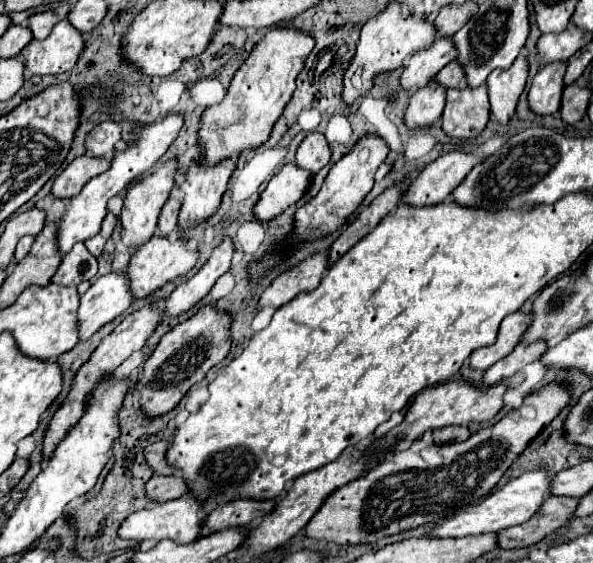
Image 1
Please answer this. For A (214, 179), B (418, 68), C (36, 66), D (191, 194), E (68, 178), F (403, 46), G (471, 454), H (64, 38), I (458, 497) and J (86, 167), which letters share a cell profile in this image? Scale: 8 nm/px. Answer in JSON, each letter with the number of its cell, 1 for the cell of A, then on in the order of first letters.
{"A":1,"B":2,"C":3,"D":1,"E":4,"F":5,"G":6,"H":3,"I":6,"J":4}

